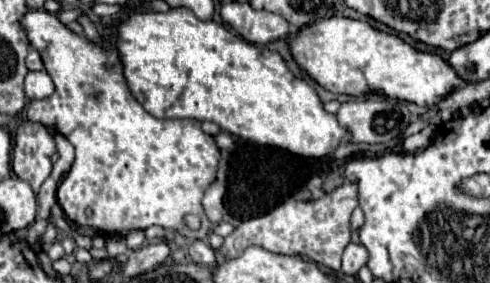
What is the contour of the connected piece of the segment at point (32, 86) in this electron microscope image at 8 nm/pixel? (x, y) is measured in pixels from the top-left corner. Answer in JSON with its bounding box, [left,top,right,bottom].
[24,71,54,101]

